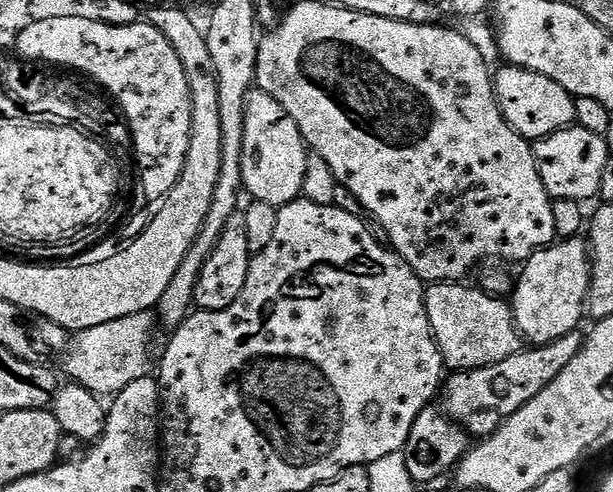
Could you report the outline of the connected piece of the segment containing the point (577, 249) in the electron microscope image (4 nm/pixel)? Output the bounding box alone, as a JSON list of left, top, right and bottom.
[510,239,592,346]

